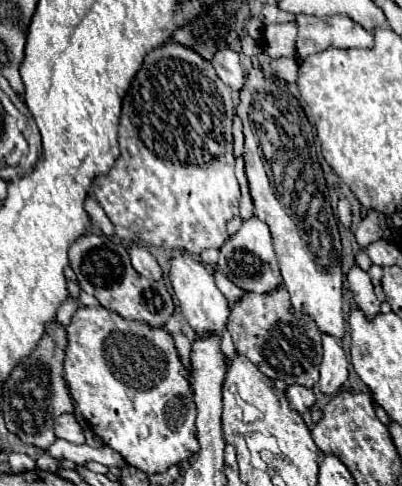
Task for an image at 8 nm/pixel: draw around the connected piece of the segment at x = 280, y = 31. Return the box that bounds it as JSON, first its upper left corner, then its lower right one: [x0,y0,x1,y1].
[264,23,296,57]

